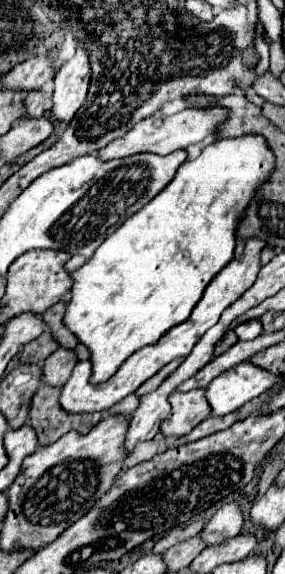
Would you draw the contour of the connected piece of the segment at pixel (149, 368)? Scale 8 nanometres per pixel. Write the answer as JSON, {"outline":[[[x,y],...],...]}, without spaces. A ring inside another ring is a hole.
{"outline":[[[249,238],[247,244],[245,244],[245,250],[239,258],[233,258],[231,264],[227,264],[227,268],[223,268],[223,272],[219,272],[219,276],[215,276],[215,280],[211,280],[211,284],[207,286],[207,292],[203,294],[203,300],[199,300],[199,304],[195,306],[195,312],[191,312],[191,316],[171,328],[171,332],[167,332],[157,344],[153,346],[145,346],[141,348],[139,352],[135,352],[131,356],[131,360],[127,360],[119,372],[103,382],[103,384],[97,384],[93,386],[89,382],[91,378],[91,362],[85,360],[85,362],[77,362],[75,368],[73,368],[73,374],[71,378],[67,380],[67,384],[61,388],[61,396],[59,396],[59,404],[65,412],[69,414],[85,414],[85,412],[103,412],[111,406],[115,406],[117,402],[121,402],[125,396],[133,394],[145,380],[149,380],[155,372],[159,372],[165,364],[169,364],[173,358],[179,358],[179,356],[189,356],[193,346],[199,342],[199,338],[219,320],[219,316],[223,314],[223,310],[227,306],[231,306],[237,298],[241,298],[241,294],[245,290],[249,290],[253,284],[255,284],[255,278],[261,270],[261,250],[267,246],[265,240],[257,240],[257,238]]]}

